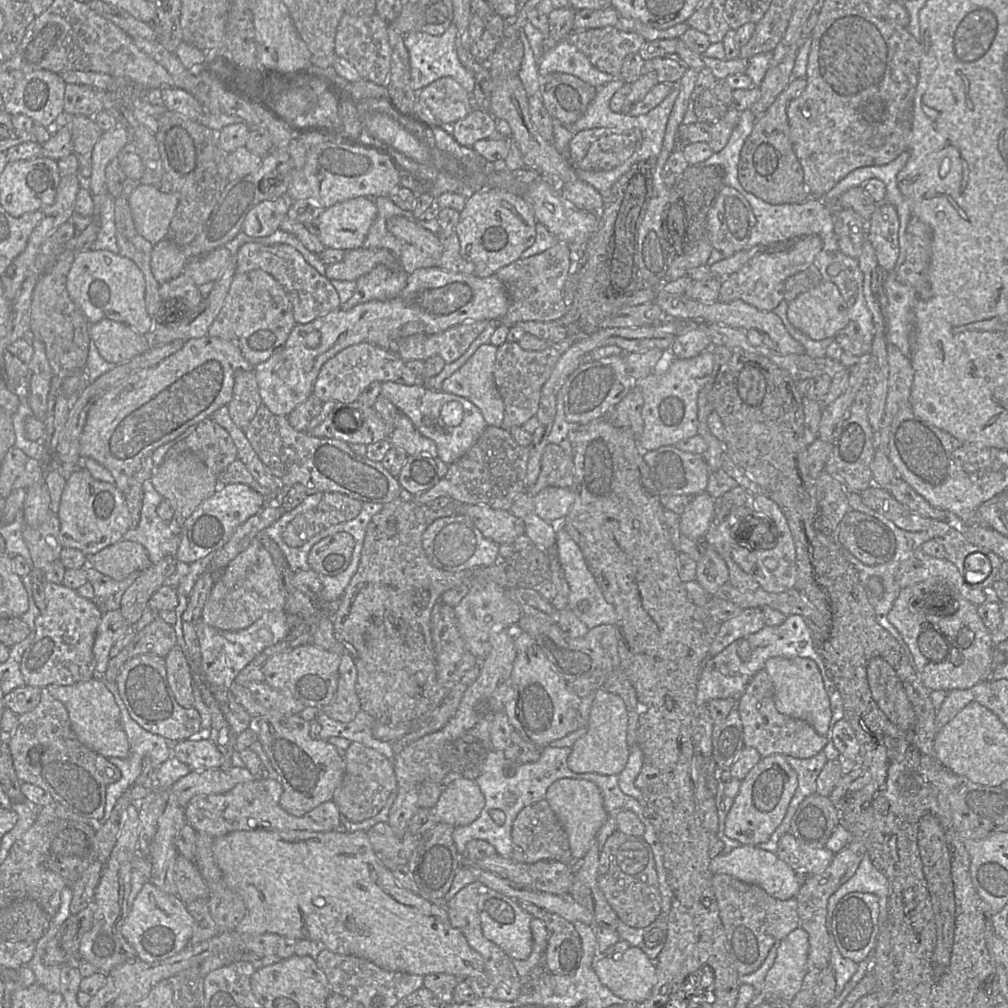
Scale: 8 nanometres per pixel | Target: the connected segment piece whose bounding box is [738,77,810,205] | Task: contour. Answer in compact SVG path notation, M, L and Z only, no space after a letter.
M805 77L792 78L764 113L757 117L750 135L746 138L738 164L738 179L749 193L771 204L800 204L810 194L803 179L801 164L789 138L788 103L806 86Z

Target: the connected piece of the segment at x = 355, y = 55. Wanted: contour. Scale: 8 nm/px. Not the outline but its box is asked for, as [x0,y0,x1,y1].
[334,13,391,85]

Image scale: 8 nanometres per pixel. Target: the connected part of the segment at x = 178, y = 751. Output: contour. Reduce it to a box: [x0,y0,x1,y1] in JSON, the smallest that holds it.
[173,738,223,770]

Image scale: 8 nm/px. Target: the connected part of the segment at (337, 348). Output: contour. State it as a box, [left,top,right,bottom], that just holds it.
[254,267,509,417]

